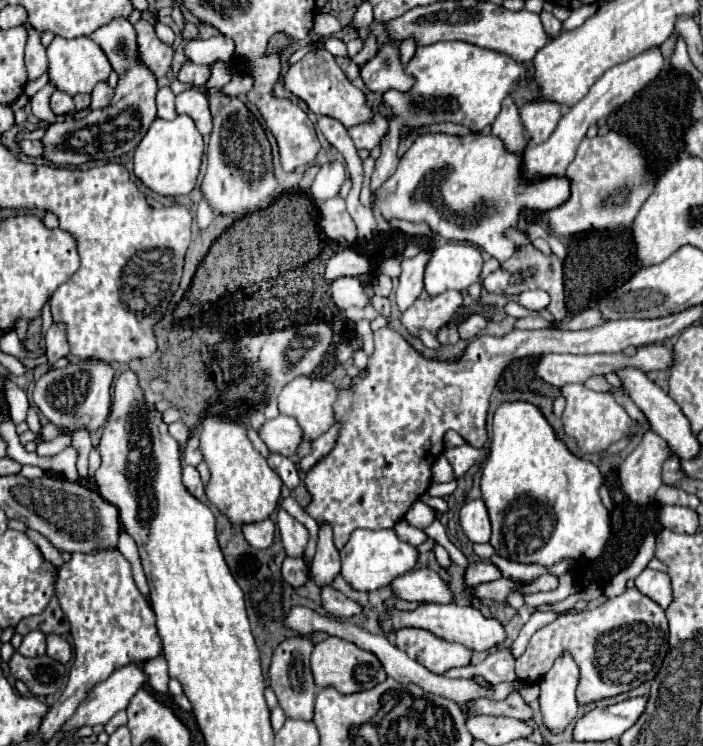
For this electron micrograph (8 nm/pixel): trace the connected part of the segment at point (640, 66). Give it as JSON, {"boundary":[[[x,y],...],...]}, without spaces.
{"boundary":[[[651,48],[623,64],[617,64],[613,68],[609,68],[593,86],[591,90],[575,104],[569,108],[567,114],[563,114],[563,118],[559,120],[555,132],[549,136],[549,140],[545,140],[543,144],[531,146],[523,152],[523,176],[525,178],[539,178],[539,176],[565,176],[567,166],[571,164],[571,160],[575,158],[577,146],[579,142],[585,138],[585,132],[591,124],[597,124],[601,118],[609,116],[615,108],[619,108],[619,104],[625,104],[627,100],[631,100],[631,96],[635,96],[643,86],[647,86],[651,80],[657,78],[657,74],[663,68],[663,56],[659,52],[659,48]]]}

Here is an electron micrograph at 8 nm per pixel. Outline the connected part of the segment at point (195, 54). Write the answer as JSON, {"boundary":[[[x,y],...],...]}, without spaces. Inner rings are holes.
{"boundary":[[[215,36],[209,40],[191,40],[185,46],[185,54],[195,64],[211,66],[215,62],[231,62],[235,58],[235,44],[227,36]]]}

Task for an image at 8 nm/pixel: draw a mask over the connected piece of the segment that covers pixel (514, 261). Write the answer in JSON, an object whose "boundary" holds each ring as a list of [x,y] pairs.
{"boundary":[[[525,244],[525,246],[519,246],[515,250],[515,254],[505,260],[493,274],[489,274],[485,278],[485,290],[489,292],[495,292],[495,294],[521,294],[525,290],[535,290],[535,288],[541,288],[545,292],[551,294],[551,304],[547,306],[547,310],[559,320],[559,318],[565,318],[567,316],[567,308],[565,308],[565,292],[563,292],[563,266],[561,266],[561,260],[555,256],[555,254],[543,254],[539,252],[533,244]]]}

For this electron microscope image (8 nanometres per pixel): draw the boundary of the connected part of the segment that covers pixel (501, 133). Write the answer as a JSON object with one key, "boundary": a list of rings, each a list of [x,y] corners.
{"boundary":[[[507,96],[503,100],[503,108],[499,112],[499,116],[493,122],[491,132],[495,136],[499,136],[509,150],[513,152],[523,152],[525,150],[525,134],[523,134],[523,124],[519,118],[519,108],[513,100],[513,96]]]}

